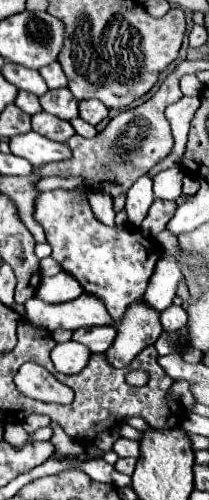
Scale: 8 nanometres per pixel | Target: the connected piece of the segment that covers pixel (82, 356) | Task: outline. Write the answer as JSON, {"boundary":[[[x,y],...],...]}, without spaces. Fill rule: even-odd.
{"boundary":[[[67,341],[61,345],[55,345],[51,351],[51,359],[55,363],[55,369],[59,373],[79,373],[87,367],[91,357],[91,351],[85,345],[79,345],[77,341]]]}

